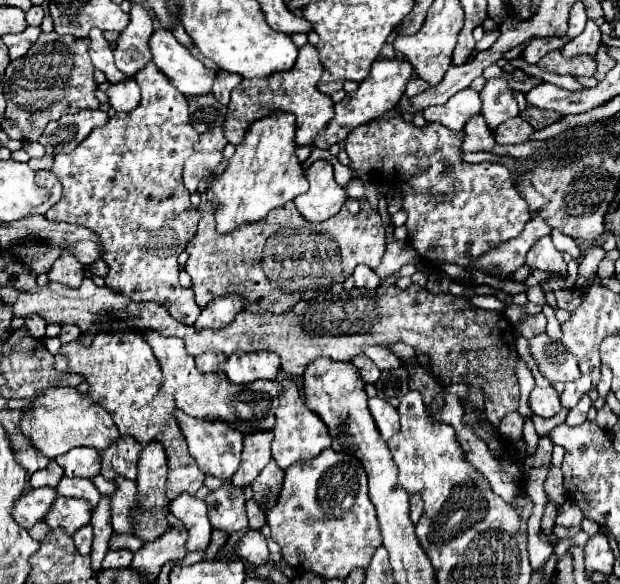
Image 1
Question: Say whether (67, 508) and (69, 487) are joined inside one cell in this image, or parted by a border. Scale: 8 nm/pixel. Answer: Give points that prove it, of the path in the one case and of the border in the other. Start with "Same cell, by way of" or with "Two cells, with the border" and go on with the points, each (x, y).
Two cells, with the border (58, 494), (64, 495), (68, 498), (84, 499), (85, 501), (87, 501), (89, 507), (92, 510)

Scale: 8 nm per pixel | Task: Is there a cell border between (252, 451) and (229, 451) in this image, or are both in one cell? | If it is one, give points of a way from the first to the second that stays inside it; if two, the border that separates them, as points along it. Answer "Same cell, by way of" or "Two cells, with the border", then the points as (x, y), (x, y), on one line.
Two cells, with the border (230, 480), (230, 478), (235, 474), (235, 471), (239, 468), (240, 454), (242, 453), (244, 436)

